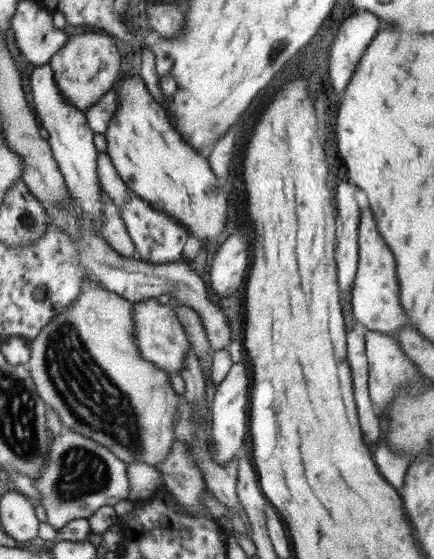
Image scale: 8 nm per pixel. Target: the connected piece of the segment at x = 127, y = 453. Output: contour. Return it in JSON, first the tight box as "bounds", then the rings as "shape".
{"bounds":[25,278,180,466],"shape":[[[83,278],[81,294],[73,304],[50,318],[46,327],[29,341],[29,359],[25,365],[38,396],[57,414],[64,429],[100,444],[125,464],[136,460],[156,466],[176,442],[173,426],[177,421],[180,395],[170,387],[166,372],[139,356],[140,351],[134,345],[132,312],[133,303],[104,290],[97,282]]]}

